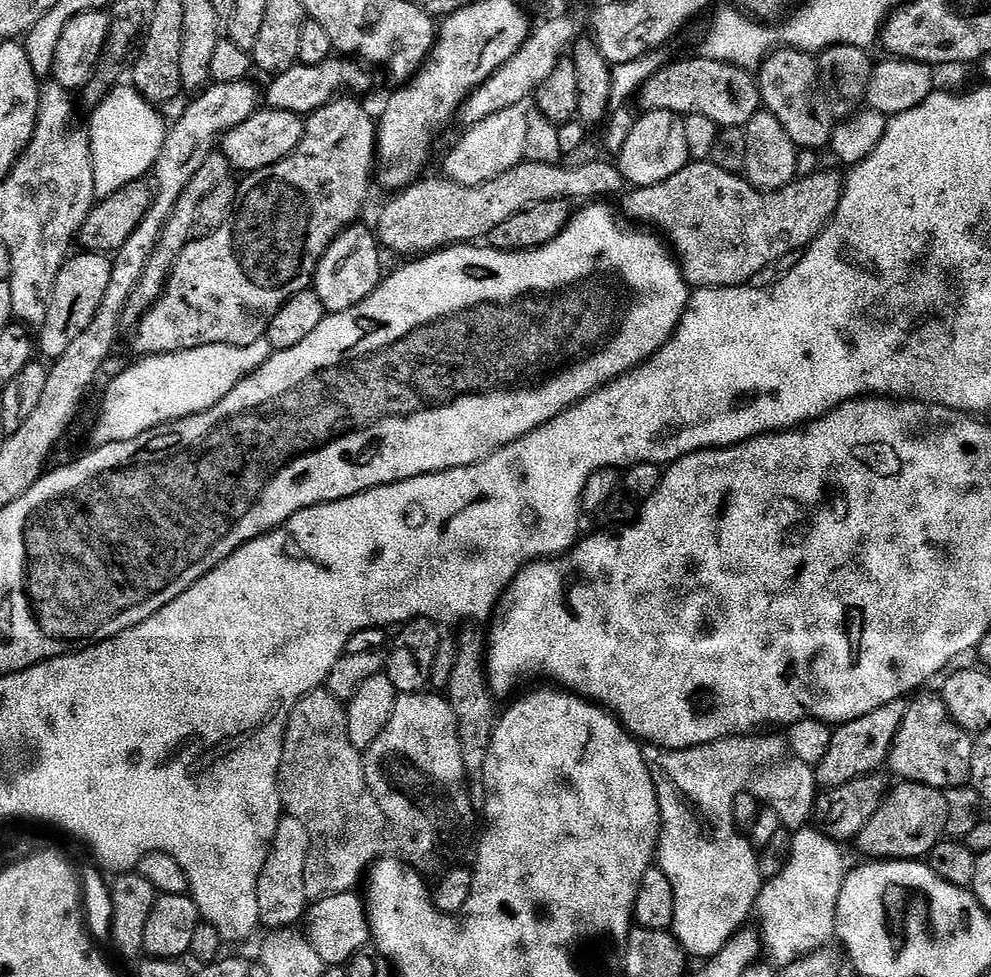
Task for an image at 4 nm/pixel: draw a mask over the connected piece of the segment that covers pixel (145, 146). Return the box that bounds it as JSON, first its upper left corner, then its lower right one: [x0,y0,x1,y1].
[87,86,166,198]

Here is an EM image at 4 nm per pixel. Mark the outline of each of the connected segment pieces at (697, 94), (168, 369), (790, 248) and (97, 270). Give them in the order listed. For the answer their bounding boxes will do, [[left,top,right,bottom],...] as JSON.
[[638,54,761,128],[92,338,273,444],[623,162,844,289],[38,251,112,362]]

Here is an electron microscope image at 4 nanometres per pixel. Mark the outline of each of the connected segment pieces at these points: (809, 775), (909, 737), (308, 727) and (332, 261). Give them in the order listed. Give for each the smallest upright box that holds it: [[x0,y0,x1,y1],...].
[[644,734,818,958],[887,695,973,790],[280,690,390,901],[314,222,382,313]]

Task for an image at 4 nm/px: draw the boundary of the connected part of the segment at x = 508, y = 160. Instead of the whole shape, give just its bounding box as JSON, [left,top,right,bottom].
[443,106,529,186]

